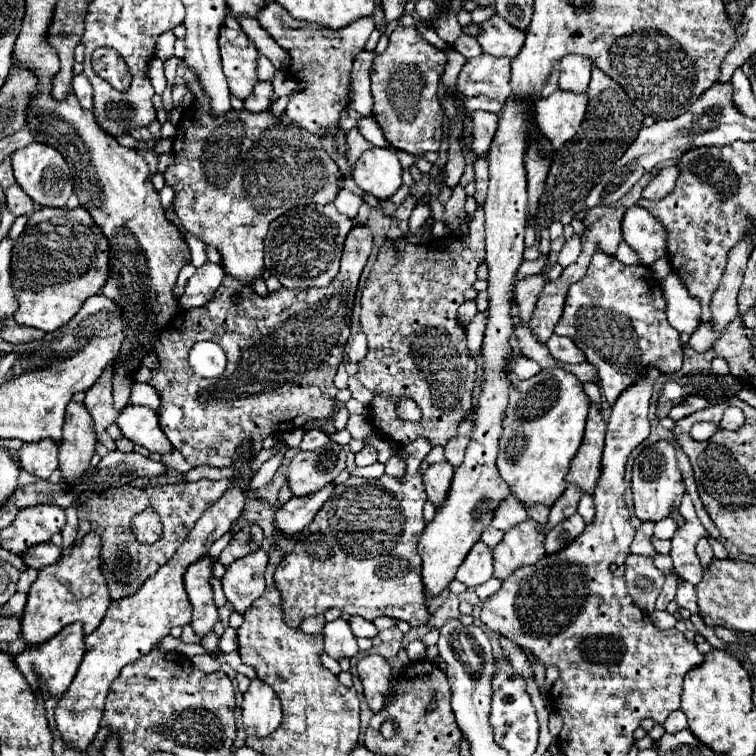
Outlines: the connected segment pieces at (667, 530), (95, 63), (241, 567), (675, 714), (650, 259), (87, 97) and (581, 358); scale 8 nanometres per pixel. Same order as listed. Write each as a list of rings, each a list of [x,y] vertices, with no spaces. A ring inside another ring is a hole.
[[[662,519],[660,523],[654,525],[656,539],[672,539],[674,533],[676,533],[676,523],[672,523],[672,519]]]
[[[96,49],[92,55],[92,67],[102,79],[106,79],[112,87],[120,91],[126,89],[130,83],[130,75],[124,59],[120,59],[120,55],[112,49]]]
[[[260,549],[254,555],[236,559],[230,567],[226,567],[226,575],[222,577],[224,593],[238,613],[244,613],[264,593],[266,563],[268,555]]]
[[[672,711],[664,723],[664,729],[668,733],[674,733],[674,731],[680,731],[680,729],[686,729],[688,723],[686,723],[686,715],[684,711]]]
[[[640,205],[626,209],[622,219],[624,241],[640,255],[644,265],[652,265],[666,255],[664,227]]]
[[[84,73],[74,77],[72,87],[74,87],[74,95],[76,95],[80,107],[82,109],[92,109],[92,87],[90,87],[90,83],[88,83]]]
[[[552,335],[546,347],[550,349],[550,355],[560,363],[584,363],[586,361],[586,355],[576,347],[576,343],[570,337]]]

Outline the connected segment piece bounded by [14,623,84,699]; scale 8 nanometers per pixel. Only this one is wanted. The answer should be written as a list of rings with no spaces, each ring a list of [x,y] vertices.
[[[72,623],[64,627],[56,637],[52,637],[48,643],[26,647],[22,653],[14,655],[14,663],[18,671],[26,677],[32,689],[38,691],[40,687],[44,687],[50,697],[60,699],[64,691],[68,689],[68,685],[72,683],[78,671],[78,665],[82,661],[82,655],[84,655],[84,633],[82,633],[80,623]]]

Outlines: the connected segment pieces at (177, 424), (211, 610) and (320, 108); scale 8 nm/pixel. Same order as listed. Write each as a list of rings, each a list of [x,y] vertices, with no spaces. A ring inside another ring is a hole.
[[[366,225],[352,227],[344,243],[340,271],[330,281],[328,287],[320,289],[280,287],[268,297],[260,297],[254,293],[252,287],[236,287],[232,279],[224,277],[222,285],[216,289],[214,297],[206,305],[180,311],[172,319],[172,323],[158,341],[158,359],[162,365],[158,371],[152,371],[150,385],[156,387],[162,395],[162,405],[158,409],[162,431],[166,433],[174,449],[178,449],[192,467],[196,465],[228,467],[232,463],[236,449],[244,441],[252,441],[254,443],[252,453],[258,453],[262,449],[260,443],[268,435],[298,429],[312,417],[322,419],[332,413],[334,399],[338,393],[338,389],[334,387],[334,375],[344,359],[344,345],[350,337],[350,315],[358,287],[358,277],[368,261],[370,251],[372,251],[370,229]],[[236,295],[240,297],[238,303],[234,303]],[[206,339],[216,341],[228,357],[228,365],[222,377],[216,379],[196,377],[188,365],[190,347]],[[232,375],[234,383],[224,383]]]
[[[204,555],[196,563],[192,563],[184,573],[186,593],[194,607],[190,625],[198,637],[210,633],[214,629],[214,623],[218,621],[218,607],[214,605],[214,591],[210,585],[210,579],[214,577],[212,575],[214,563],[216,563],[214,557]]]
[[[274,1],[270,7],[262,9],[262,13],[258,15],[258,23],[290,55],[288,73],[300,85],[300,89],[294,91],[288,99],[286,115],[310,133],[336,133],[338,151],[344,155],[346,143],[344,133],[338,125],[338,117],[350,103],[352,61],[364,49],[374,29],[374,19],[358,19],[356,23],[350,23],[340,31],[324,31],[324,27],[316,27],[314,23],[296,23],[296,19],[292,19],[288,11],[284,11],[284,7]]]

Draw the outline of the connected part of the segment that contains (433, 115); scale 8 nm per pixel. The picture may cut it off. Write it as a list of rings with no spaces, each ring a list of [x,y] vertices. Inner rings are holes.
[[[398,25],[384,53],[374,59],[370,69],[372,79],[372,117],[378,121],[386,141],[400,151],[420,155],[424,151],[438,151],[442,145],[440,127],[440,101],[438,101],[438,77],[444,71],[444,51],[430,45],[416,35],[416,27]]]

